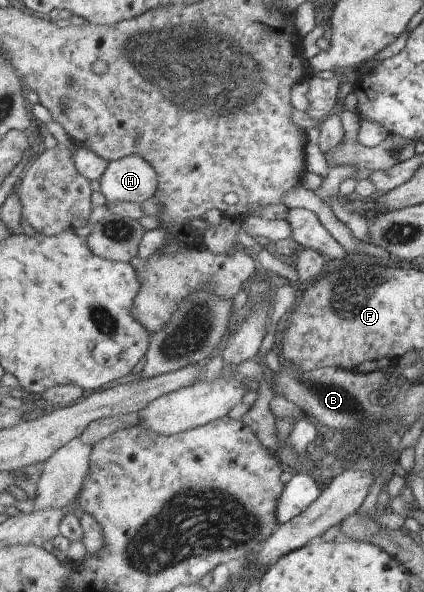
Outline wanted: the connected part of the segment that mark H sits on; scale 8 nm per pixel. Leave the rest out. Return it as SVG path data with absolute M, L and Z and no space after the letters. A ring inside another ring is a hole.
M127 156L123 160L111 161L105 174L100 179L100 192L105 196L106 203L121 204L121 202L145 202L153 198L157 191L157 180L160 180L156 169L144 157Z

